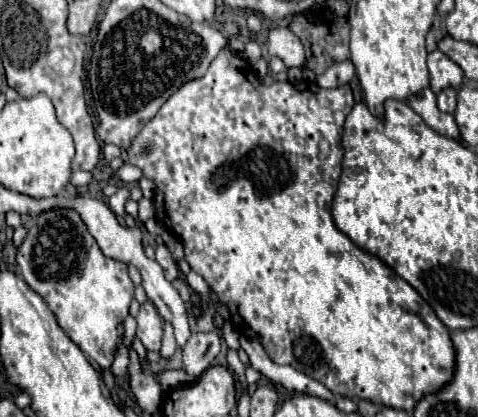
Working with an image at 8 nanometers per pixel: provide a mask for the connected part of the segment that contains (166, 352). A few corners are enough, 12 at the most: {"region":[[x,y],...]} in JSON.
{"region":[[164,324],[160,356],[170,360],[176,352],[172,324]]}

